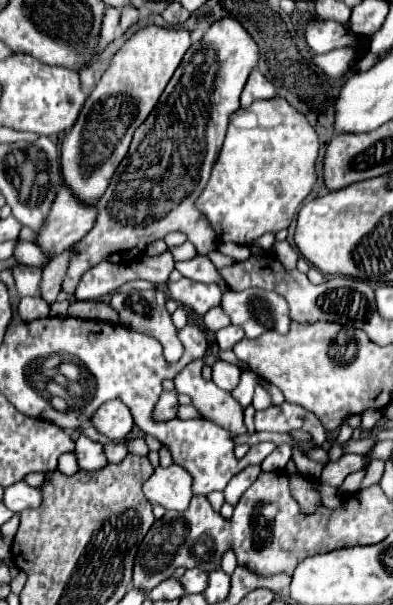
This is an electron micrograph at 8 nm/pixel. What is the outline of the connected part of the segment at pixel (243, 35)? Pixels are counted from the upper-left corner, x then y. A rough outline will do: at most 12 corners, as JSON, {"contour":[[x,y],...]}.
{"contour":[[231,17],[185,53],[77,243],[63,289],[171,231],[195,199],[259,63]]}

